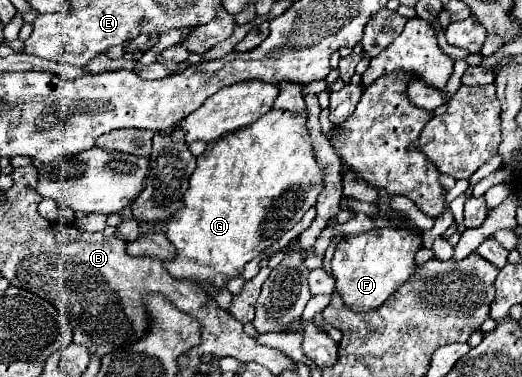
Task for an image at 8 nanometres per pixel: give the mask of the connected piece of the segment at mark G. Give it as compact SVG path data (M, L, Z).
M270 110L256 122L228 132L214 144L208 144L206 152L198 156L196 170L190 176L190 186L182 196L182 210L168 220L168 240L176 248L176 258L162 262L164 268L176 280L192 280L194 284L210 282L214 290L226 288L226 284L240 276L246 262L260 256L262 250L272 246L284 232L298 224L308 208L316 204L322 190L322 168L318 166L306 128L306 112L292 116L284 110Z

